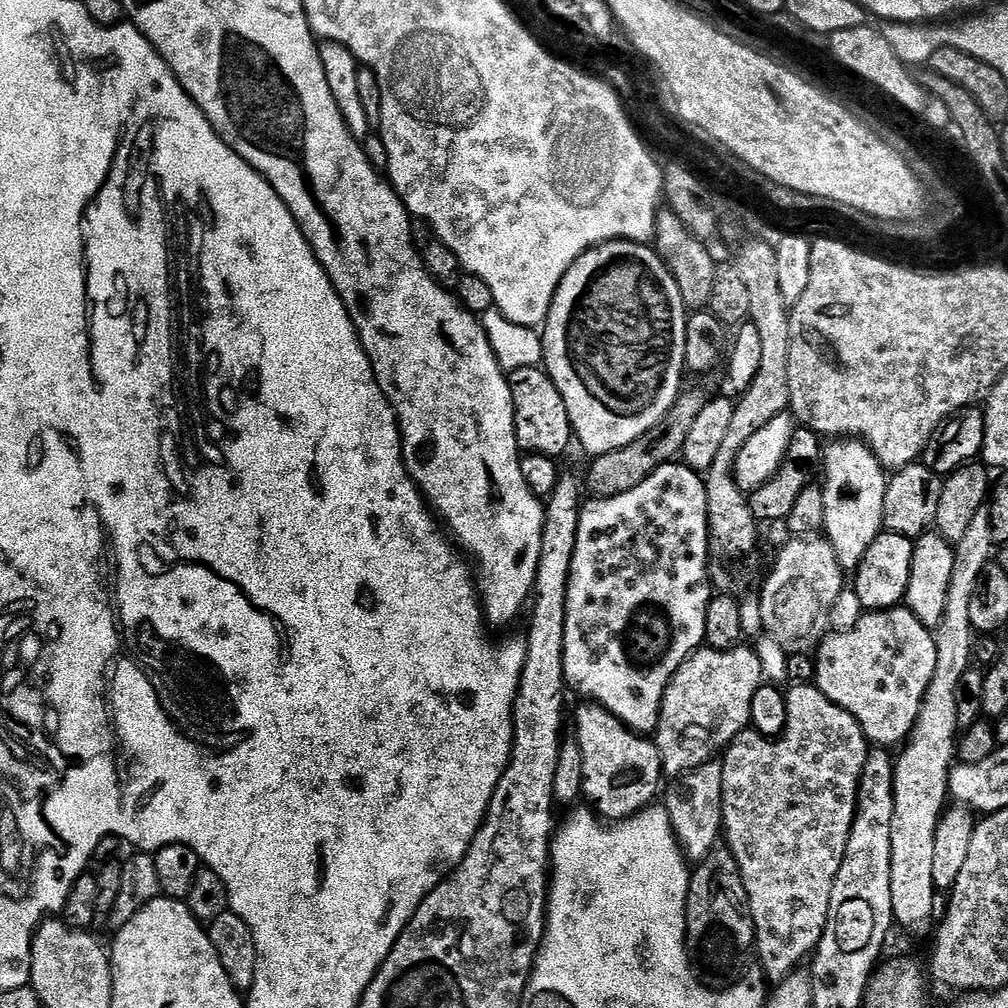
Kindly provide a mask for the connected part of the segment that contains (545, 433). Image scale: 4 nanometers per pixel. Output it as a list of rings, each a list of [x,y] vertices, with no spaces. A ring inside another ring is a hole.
[[[543,367],[513,368],[507,373],[510,394],[514,398],[516,411],[516,437],[525,453],[540,452],[543,456],[556,454],[559,448],[573,439],[572,425],[568,422],[568,412],[564,408],[562,394],[554,386]]]

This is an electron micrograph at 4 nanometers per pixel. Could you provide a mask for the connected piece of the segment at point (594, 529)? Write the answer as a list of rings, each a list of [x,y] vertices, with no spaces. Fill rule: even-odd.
[[[673,462],[664,464],[658,470],[654,470],[654,474],[650,474],[650,478],[646,478],[638,486],[634,486],[632,490],[626,490],[617,496],[606,496],[603,498],[592,498],[581,507],[580,521],[578,522],[578,542],[574,550],[574,562],[570,566],[570,582],[568,583],[568,597],[566,598],[566,646],[564,647],[564,683],[569,689],[577,688],[584,695],[583,699],[588,702],[601,704],[610,714],[614,714],[625,724],[631,728],[633,732],[641,734],[655,733],[658,722],[660,721],[660,703],[664,697],[664,691],[668,689],[668,683],[674,678],[674,674],[678,670],[678,666],[682,666],[682,662],[686,662],[686,658],[692,655],[697,648],[705,643],[704,635],[706,634],[706,612],[709,602],[714,595],[713,589],[710,587],[708,578],[708,507],[706,506],[706,486],[704,485],[704,476],[696,472],[693,468],[689,468],[683,462]]]

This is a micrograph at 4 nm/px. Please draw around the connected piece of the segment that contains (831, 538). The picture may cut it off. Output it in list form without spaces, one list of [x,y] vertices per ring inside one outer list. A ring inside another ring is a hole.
[[[836,438],[823,449],[822,472],[824,468],[824,515],[823,535],[834,546],[834,554],[845,573],[855,573],[862,562],[862,554],[870,548],[870,542],[884,528],[884,499],[888,476],[878,458],[859,438]]]

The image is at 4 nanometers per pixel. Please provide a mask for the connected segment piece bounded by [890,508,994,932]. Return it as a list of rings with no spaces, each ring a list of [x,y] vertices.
[[[981,508],[976,512],[964,537],[958,540],[954,547],[956,550],[954,569],[947,590],[946,610],[943,611],[942,622],[934,630],[936,649],[938,650],[938,666],[934,666],[934,678],[930,678],[930,686],[924,695],[916,724],[912,727],[912,735],[899,749],[899,751],[901,750],[900,756],[898,752],[894,760],[894,818],[890,822],[890,854],[892,855],[890,898],[892,899],[893,921],[899,927],[901,924],[908,932],[924,932],[928,927],[930,927],[929,929],[933,927],[932,911],[936,908],[936,895],[938,895],[938,889],[933,880],[934,834],[938,830],[938,822],[946,806],[944,796],[946,800],[949,795],[948,773],[952,771],[954,761],[957,759],[956,691],[958,690],[958,682],[962,678],[962,674],[966,674],[966,670],[973,663],[972,636],[974,636],[974,629],[970,620],[970,600],[975,592],[975,582],[991,561],[991,552],[994,552],[992,527],[987,509]]]

